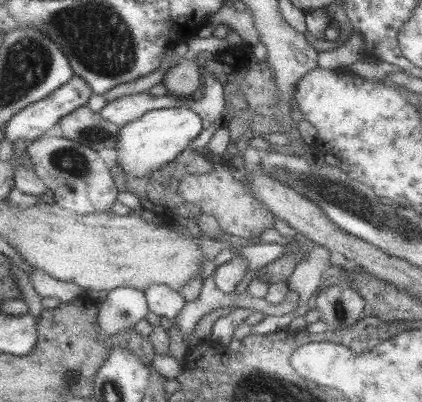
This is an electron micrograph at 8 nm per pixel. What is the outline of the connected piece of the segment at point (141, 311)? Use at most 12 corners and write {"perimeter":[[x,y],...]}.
{"perimeter":[[126,285],[95,302],[99,339],[146,320],[140,290]]}

